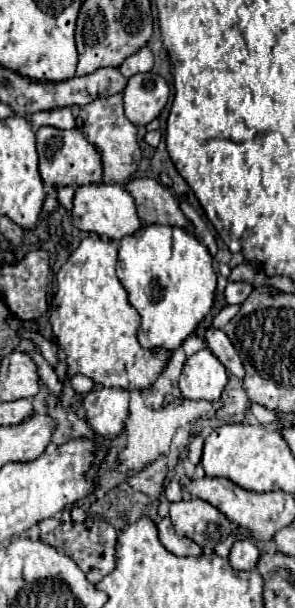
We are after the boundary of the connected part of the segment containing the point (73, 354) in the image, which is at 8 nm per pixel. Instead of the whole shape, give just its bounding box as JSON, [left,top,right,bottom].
[50,237,168,389]

